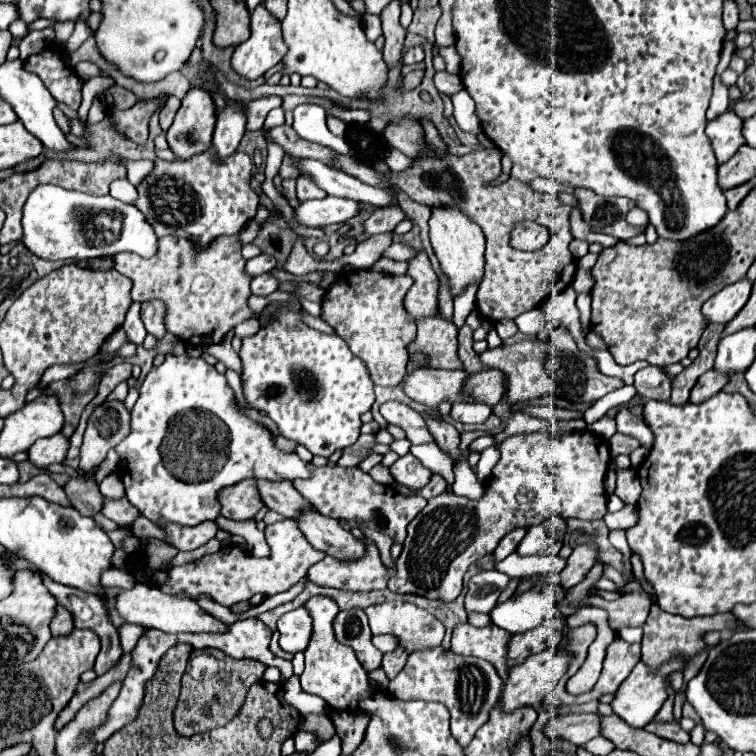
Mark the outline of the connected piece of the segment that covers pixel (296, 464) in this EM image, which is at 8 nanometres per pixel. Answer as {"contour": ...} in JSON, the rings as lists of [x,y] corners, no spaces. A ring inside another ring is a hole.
{"contour":[[[166,354],[166,360],[148,372],[140,386],[138,402],[132,408],[132,432],[118,444],[116,452],[120,456],[118,476],[126,486],[128,500],[140,510],[142,516],[156,524],[176,522],[182,526],[196,526],[202,520],[214,520],[218,490],[244,478],[296,480],[310,476],[298,454],[280,452],[272,444],[272,436],[264,426],[242,416],[234,408],[234,392],[224,374],[218,374],[216,368],[204,360],[186,354]],[[174,470],[194,470],[194,474],[174,478]]]}

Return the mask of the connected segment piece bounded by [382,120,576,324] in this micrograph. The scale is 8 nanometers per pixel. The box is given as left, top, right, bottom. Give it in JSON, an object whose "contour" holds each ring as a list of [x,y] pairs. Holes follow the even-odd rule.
{"contour":[[[422,120],[422,128],[424,142],[434,154],[414,158],[412,166],[402,172],[394,172],[388,168],[386,172],[382,172],[382,176],[392,188],[400,188],[412,200],[428,204],[430,208],[438,208],[438,204],[458,208],[482,228],[482,232],[486,234],[486,272],[476,292],[476,306],[484,320],[488,320],[490,324],[496,324],[496,320],[504,318],[514,320],[516,316],[540,306],[544,302],[544,294],[552,296],[556,292],[560,270],[576,270],[576,258],[568,250],[568,244],[572,240],[572,206],[560,204],[558,200],[554,200],[552,194],[534,192],[528,188],[526,182],[514,178],[496,186],[488,186],[502,174],[502,152],[498,148],[482,148],[472,150],[466,156],[454,156],[448,152],[446,142],[430,120]],[[518,220],[532,220],[544,224],[550,232],[550,240],[534,252],[522,252],[512,248],[510,228],[514,228]]]}

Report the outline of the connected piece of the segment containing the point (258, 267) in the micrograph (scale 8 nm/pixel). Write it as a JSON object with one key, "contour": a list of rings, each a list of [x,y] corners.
{"contour":[[[260,254],[260,256],[256,256],[256,258],[252,258],[252,260],[246,262],[246,274],[250,274],[250,276],[266,274],[266,272],[270,272],[274,266],[276,266],[276,262],[274,262],[272,256]]]}

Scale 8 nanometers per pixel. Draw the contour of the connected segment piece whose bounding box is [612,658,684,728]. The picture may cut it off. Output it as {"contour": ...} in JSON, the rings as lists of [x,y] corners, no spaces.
{"contour":[[[674,658],[666,662],[658,674],[652,674],[644,662],[638,662],[632,670],[632,674],[620,684],[616,698],[612,700],[614,712],[626,720],[634,728],[644,728],[656,712],[660,710],[662,702],[666,700],[664,680],[674,672],[682,668],[684,658]]]}

